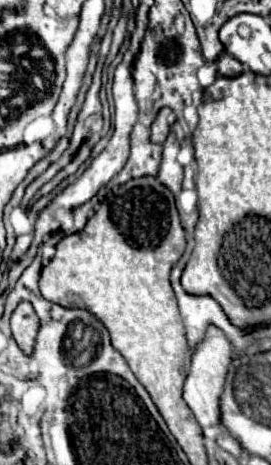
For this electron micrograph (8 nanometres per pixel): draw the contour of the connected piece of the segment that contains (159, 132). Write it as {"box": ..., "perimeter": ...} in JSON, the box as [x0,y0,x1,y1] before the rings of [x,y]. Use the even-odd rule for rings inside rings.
{"box":[150,107,172,143],"perimeter":[[[168,107],[158,111],[158,115],[156,115],[154,123],[152,123],[152,137],[150,137],[154,143],[164,143],[166,141],[168,133],[170,133],[170,123],[168,123],[168,115],[170,113],[172,111]]]}

